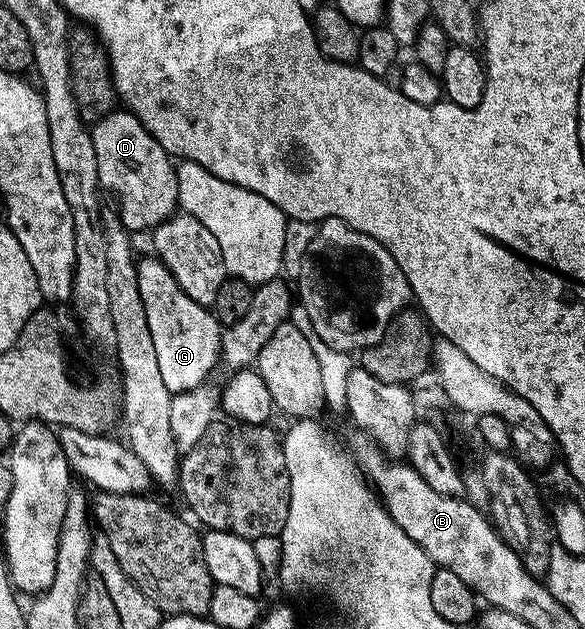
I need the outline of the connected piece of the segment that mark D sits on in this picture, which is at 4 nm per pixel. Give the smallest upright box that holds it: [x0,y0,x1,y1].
[91,111,179,231]

